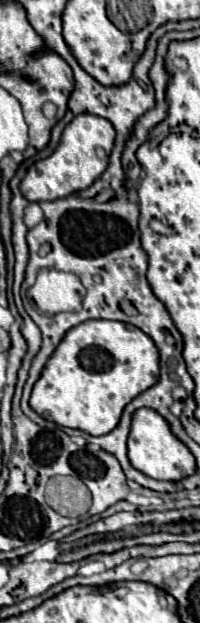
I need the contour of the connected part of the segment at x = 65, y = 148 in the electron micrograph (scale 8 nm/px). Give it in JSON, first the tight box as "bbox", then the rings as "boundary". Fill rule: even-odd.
{"bbox":[21,115,115,201],"boundary":[[[77,115],[63,131],[59,147],[55,153],[43,161],[37,161],[21,181],[21,193],[29,201],[53,201],[83,191],[101,177],[101,171],[109,165],[109,155],[113,151],[115,131],[113,125],[97,115]]]}

